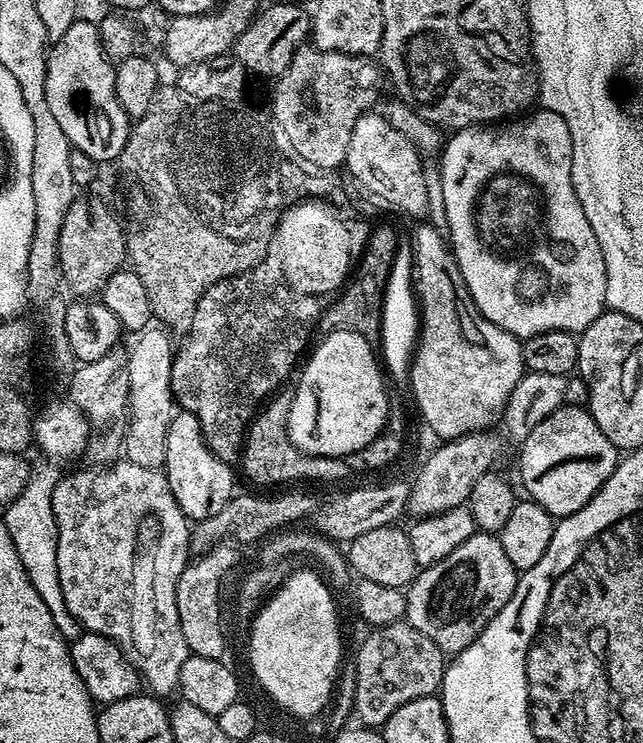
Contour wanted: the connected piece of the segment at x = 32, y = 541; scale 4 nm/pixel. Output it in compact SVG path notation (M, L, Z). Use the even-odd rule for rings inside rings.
M52 462L31 465L32 473L26 484L26 490L14 498L12 504L3 509L2 519L6 522L6 530L10 530L10 538L14 542L14 550L18 550L18 558L34 586L38 590L38 598L46 602L46 610L54 618L54 626L65 640L76 640L82 629L78 621L66 610L66 598L62 598L62 586L58 582L58 538L56 537L56 515L54 514L54 490L62 477L61 470Z

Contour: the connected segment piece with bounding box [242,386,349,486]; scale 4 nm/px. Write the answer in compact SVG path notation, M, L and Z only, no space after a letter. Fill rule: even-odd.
M288 386L281 387L257 411L253 421L248 426L248 431L244 438L244 447L242 449L242 469L256 484L290 484L292 486L295 480L317 480L320 484L332 484L337 480L344 482L349 479L345 474L344 468L347 462L339 456L311 456L302 451L298 446L294 446L294 442L288 433L288 419L290 418L290 406L292 405L293 389Z

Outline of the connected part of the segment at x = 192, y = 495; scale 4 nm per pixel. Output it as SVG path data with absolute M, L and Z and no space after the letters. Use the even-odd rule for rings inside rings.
M183 410L177 411L170 422L170 430L166 434L166 458L163 474L168 478L169 488L189 521L197 522L213 518L226 506L234 495L232 489L233 469L223 464L206 446L202 430L198 426L198 418Z

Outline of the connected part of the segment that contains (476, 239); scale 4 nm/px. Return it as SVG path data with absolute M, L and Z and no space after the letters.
M533 111L531 114L513 119L511 122L501 123L499 126L473 126L453 131L449 135L452 137L449 140L447 137L446 143L443 145L444 157L438 161L442 178L442 198L446 198L446 217L449 222L447 235L450 239L452 255L458 262L462 278L470 290L477 310L490 322L502 326L502 330L506 330L518 338L527 338L550 330L579 334L587 330L590 322L594 322L594 318L598 318L606 311L606 278L608 277L606 258L602 258L602 246L598 242L594 230L582 210L582 202L578 202L578 194L574 190L570 126L557 112L539 111Z

